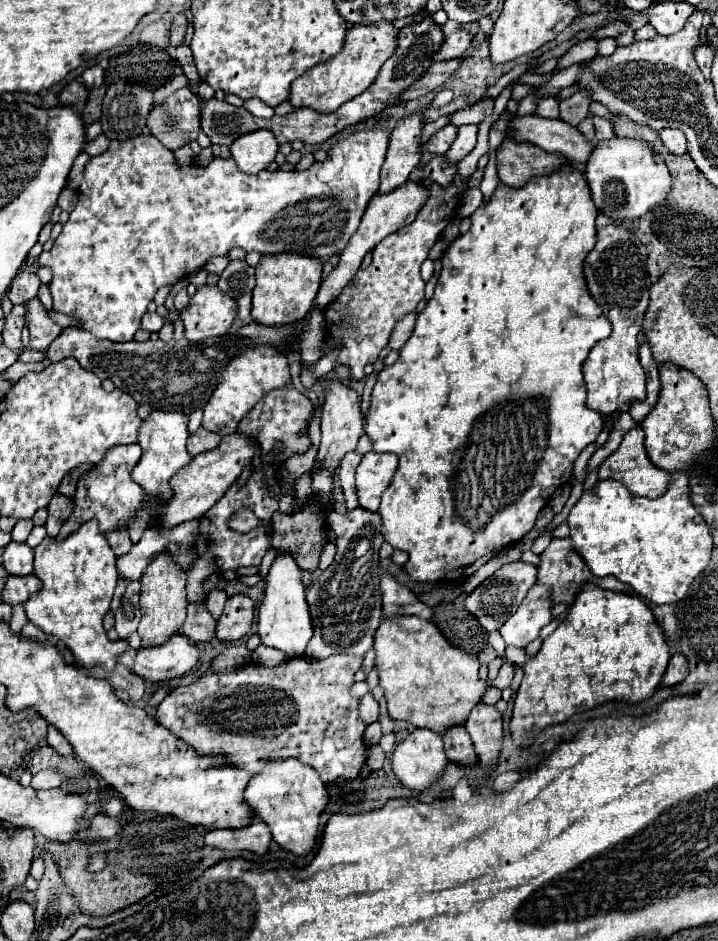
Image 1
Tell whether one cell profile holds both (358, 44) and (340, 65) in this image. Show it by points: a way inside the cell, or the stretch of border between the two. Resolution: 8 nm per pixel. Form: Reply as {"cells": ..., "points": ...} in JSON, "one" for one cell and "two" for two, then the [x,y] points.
{"cells":"one","points":[[338,64]]}

